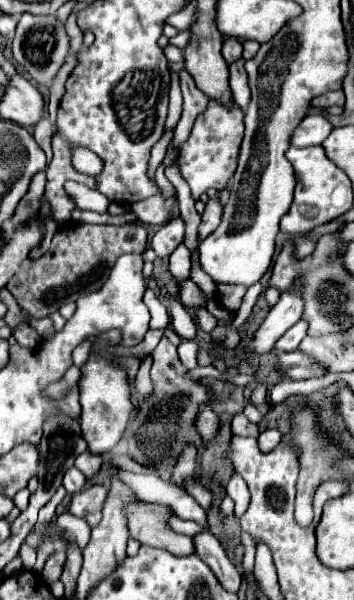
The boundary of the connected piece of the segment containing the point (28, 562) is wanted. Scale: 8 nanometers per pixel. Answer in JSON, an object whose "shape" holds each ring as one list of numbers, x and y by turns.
{"shape":[[23,542,21,550,19,550,19,558,23,560,23,568,25,570,31,570,33,564,35,564,35,550,29,548,29,546,25,546,25,542]]}

